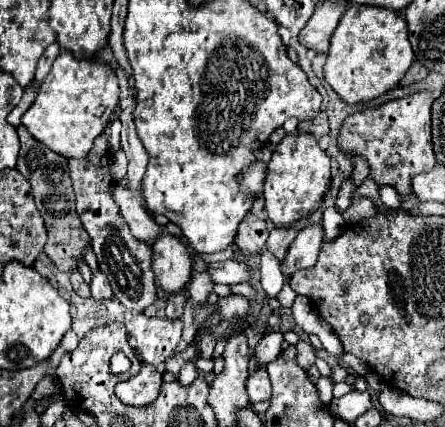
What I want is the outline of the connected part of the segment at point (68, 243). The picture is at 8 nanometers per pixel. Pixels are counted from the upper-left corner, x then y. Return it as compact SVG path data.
M20 124L16 130L18 130L20 142L22 142L16 170L22 176L26 176L26 180L30 182L32 192L34 192L34 200L36 200L36 208L42 214L42 218L46 222L46 228L48 228L48 242L44 246L44 252L48 254L48 258L60 270L70 272L70 270L76 268L76 260L82 258L82 252L84 252L86 242L90 240L90 236L84 230L84 226L80 222L80 216L76 212L72 180L70 180L70 174L68 174L66 158L56 154L56 152L50 152L48 146L44 146L34 136L30 136L30 132L26 130L24 124Z

